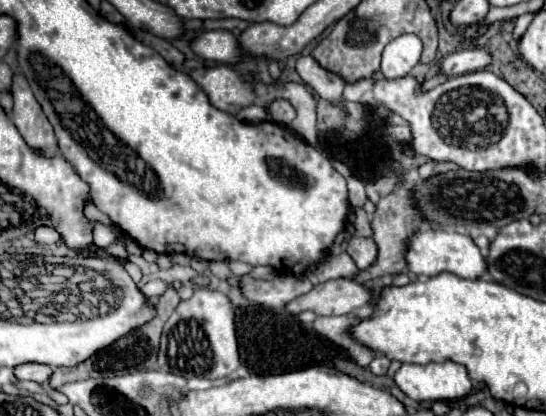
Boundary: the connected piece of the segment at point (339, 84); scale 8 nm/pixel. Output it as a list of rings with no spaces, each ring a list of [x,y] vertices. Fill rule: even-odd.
[[[298,55],[296,71],[302,77],[302,81],[314,89],[318,97],[328,99],[332,103],[342,103],[340,97],[346,87],[346,81],[340,75],[322,69],[310,55]]]

